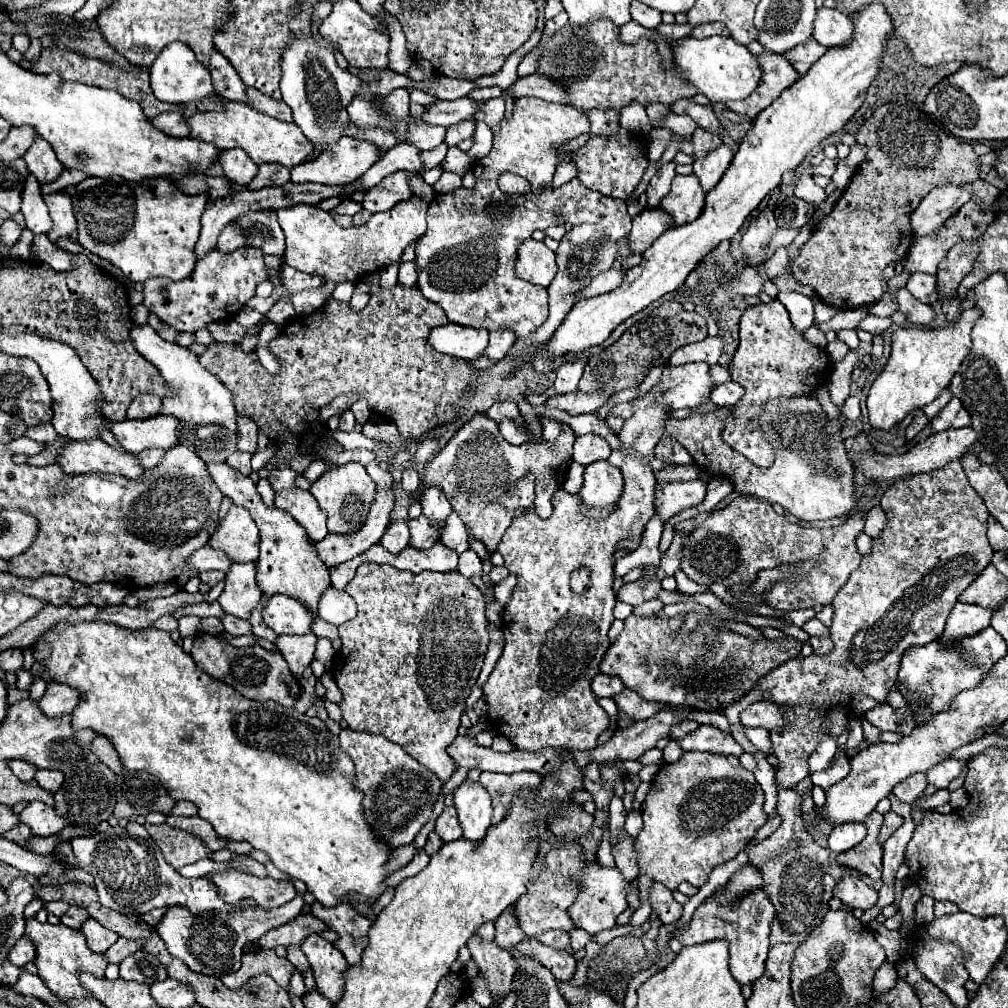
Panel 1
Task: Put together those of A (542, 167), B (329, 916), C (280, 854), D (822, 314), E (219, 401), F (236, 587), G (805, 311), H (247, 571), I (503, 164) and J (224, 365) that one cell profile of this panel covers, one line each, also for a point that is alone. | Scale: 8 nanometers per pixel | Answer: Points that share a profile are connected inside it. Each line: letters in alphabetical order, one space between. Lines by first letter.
A I
B
C
D
E
F H
G
J

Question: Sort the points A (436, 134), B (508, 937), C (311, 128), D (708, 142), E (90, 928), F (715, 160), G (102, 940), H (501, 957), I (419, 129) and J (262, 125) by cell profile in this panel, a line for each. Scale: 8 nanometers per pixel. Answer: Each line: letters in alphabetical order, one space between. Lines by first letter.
A I
B
C
D
E G
F
H
J

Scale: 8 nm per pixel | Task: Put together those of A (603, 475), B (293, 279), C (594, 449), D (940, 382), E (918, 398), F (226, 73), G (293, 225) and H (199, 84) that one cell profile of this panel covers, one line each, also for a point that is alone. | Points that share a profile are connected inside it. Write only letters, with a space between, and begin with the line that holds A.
A
B
C
D E
F
G
H

